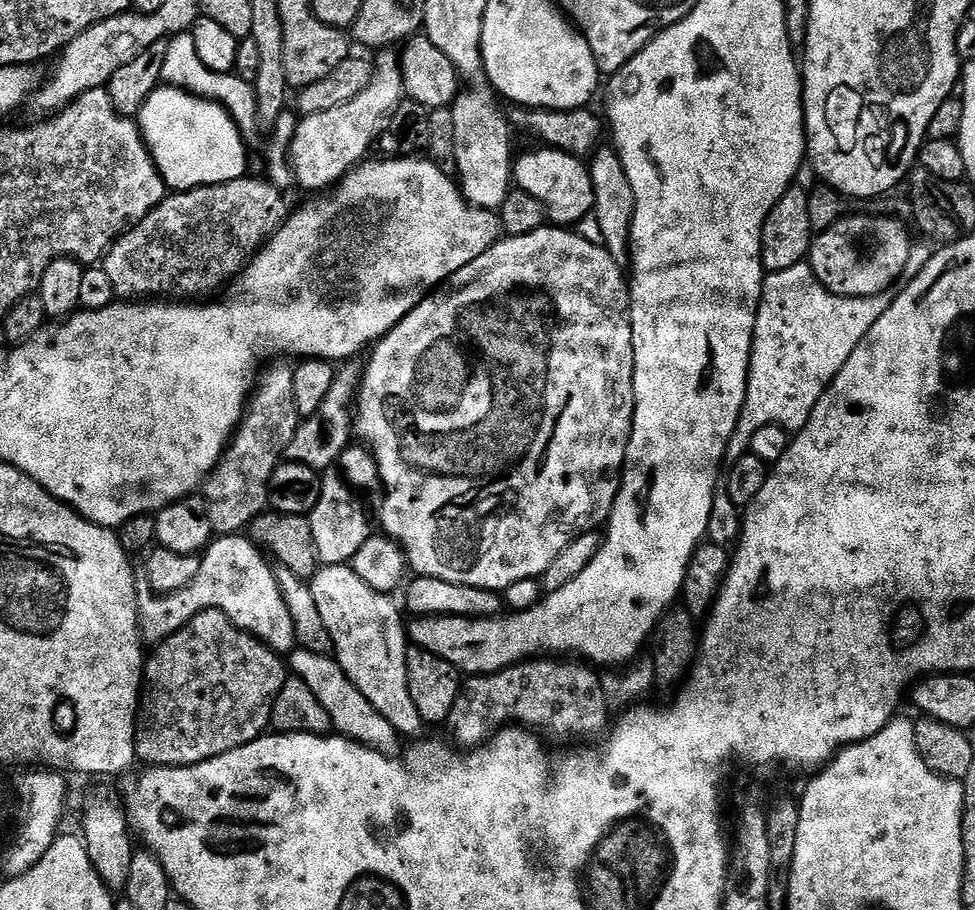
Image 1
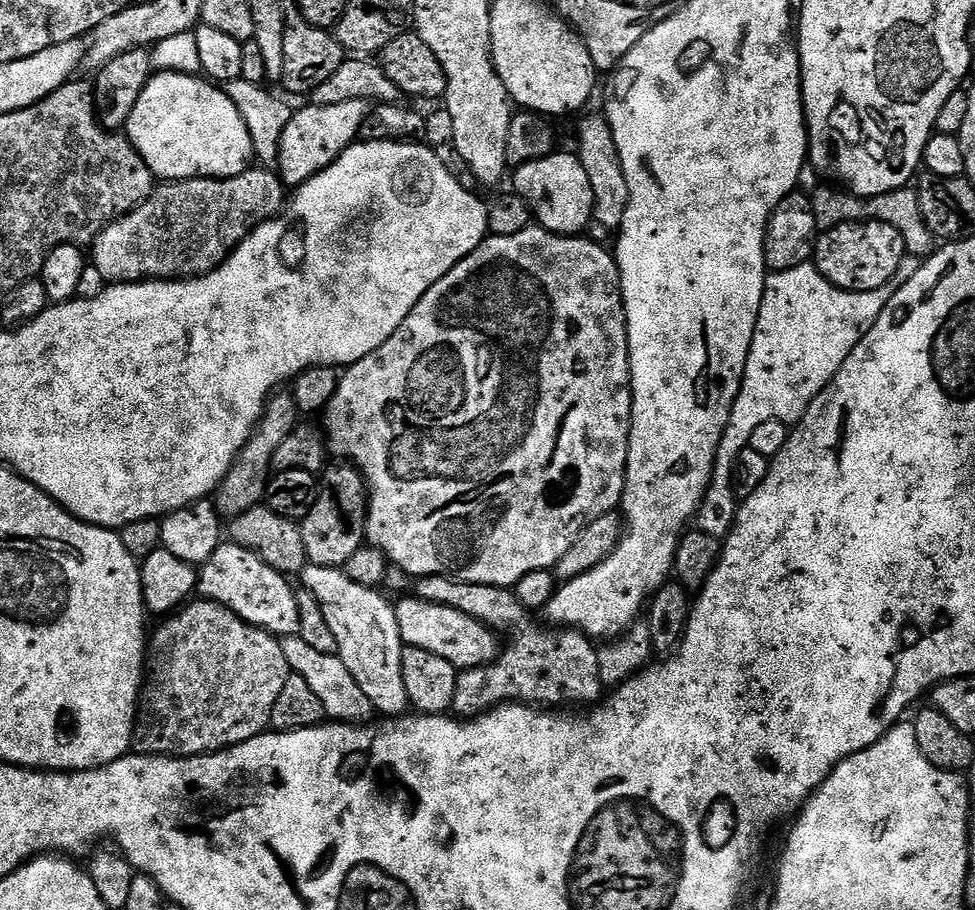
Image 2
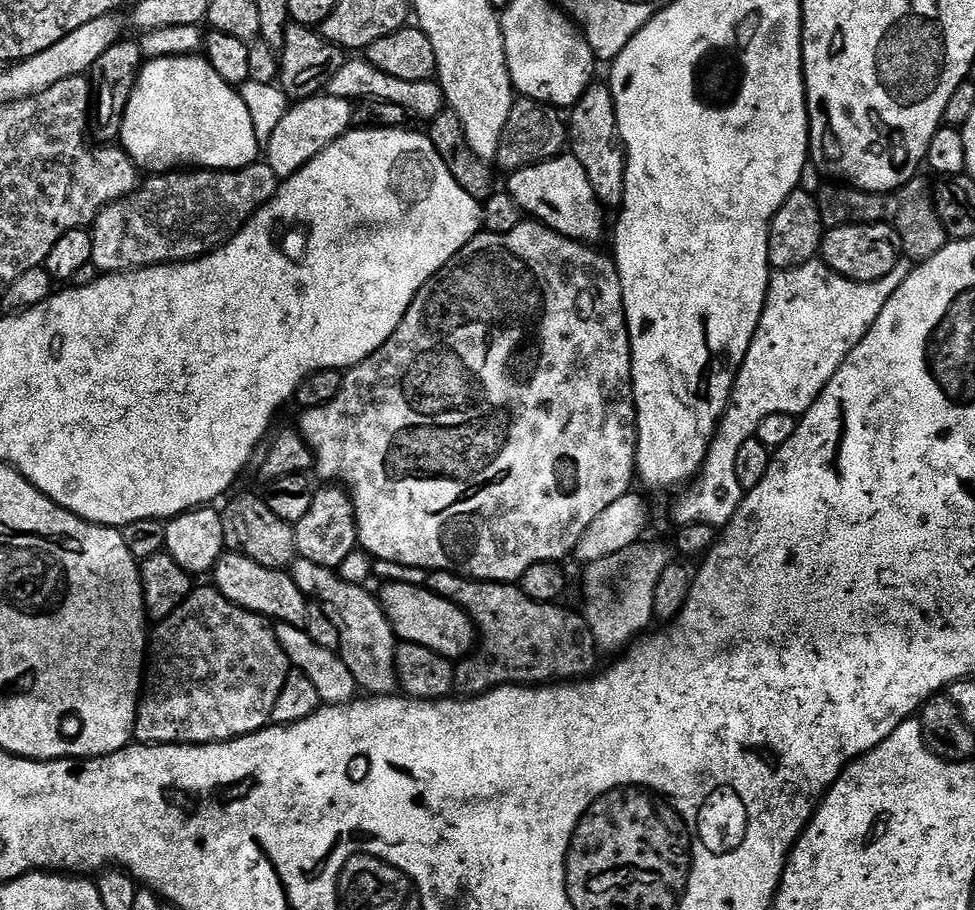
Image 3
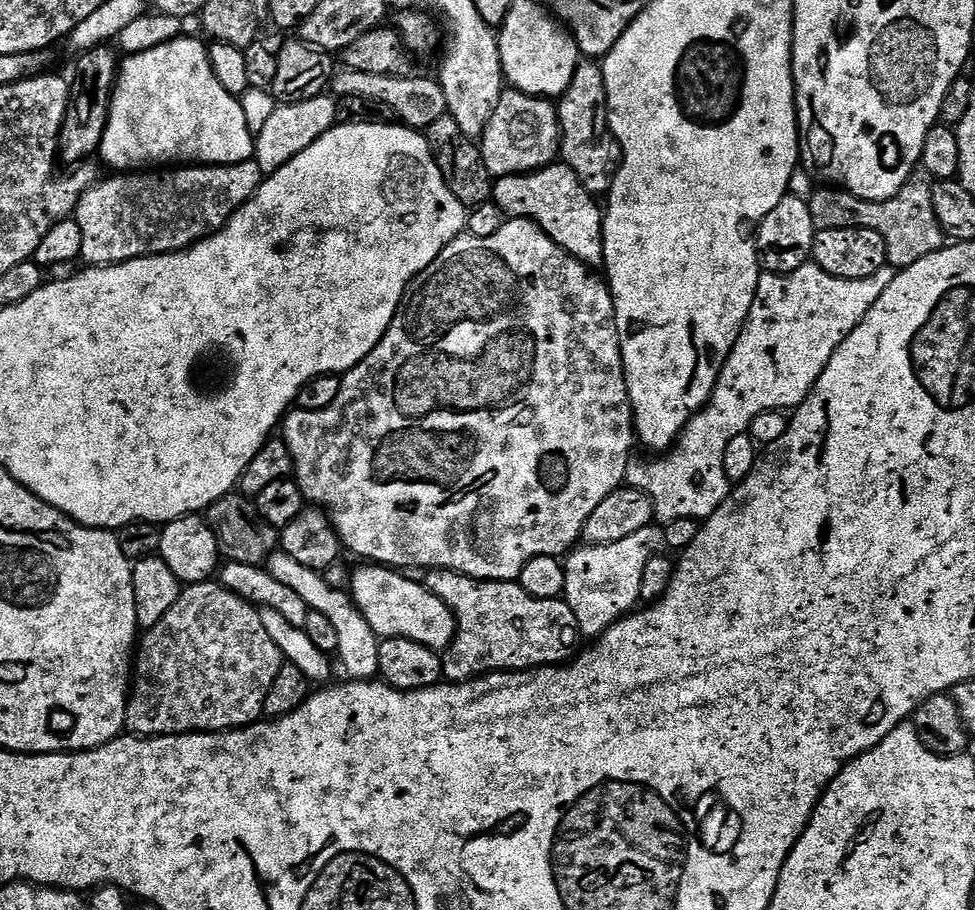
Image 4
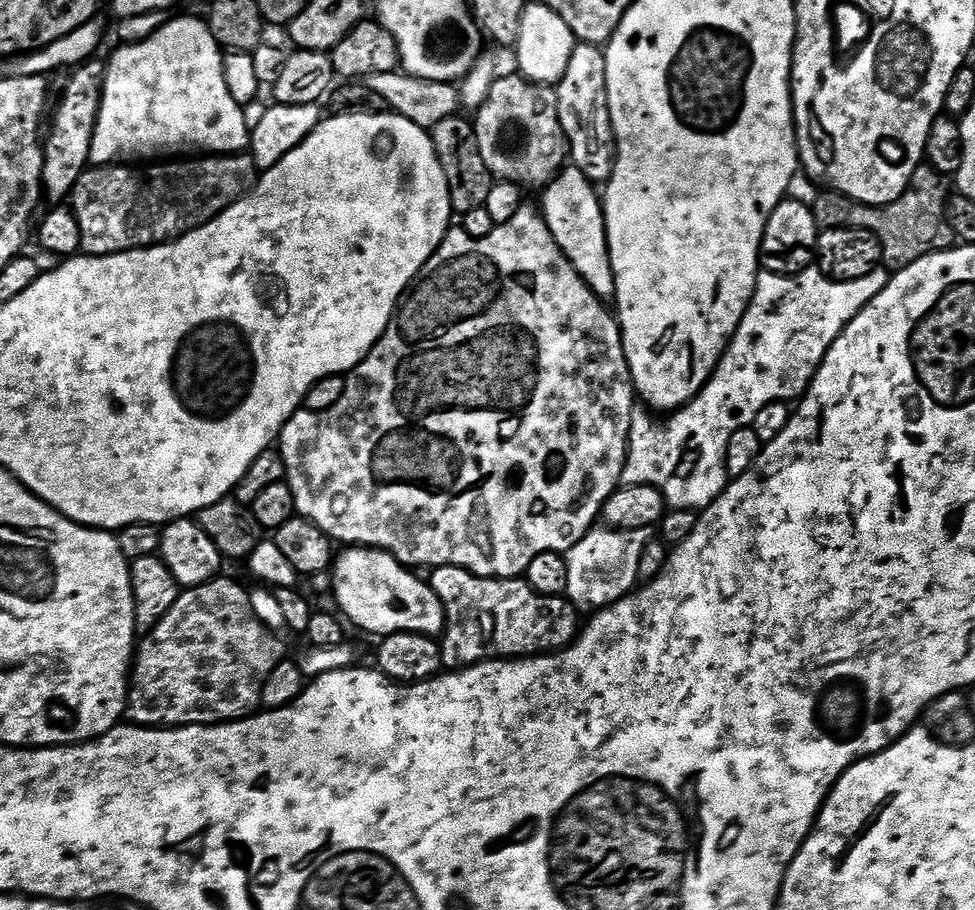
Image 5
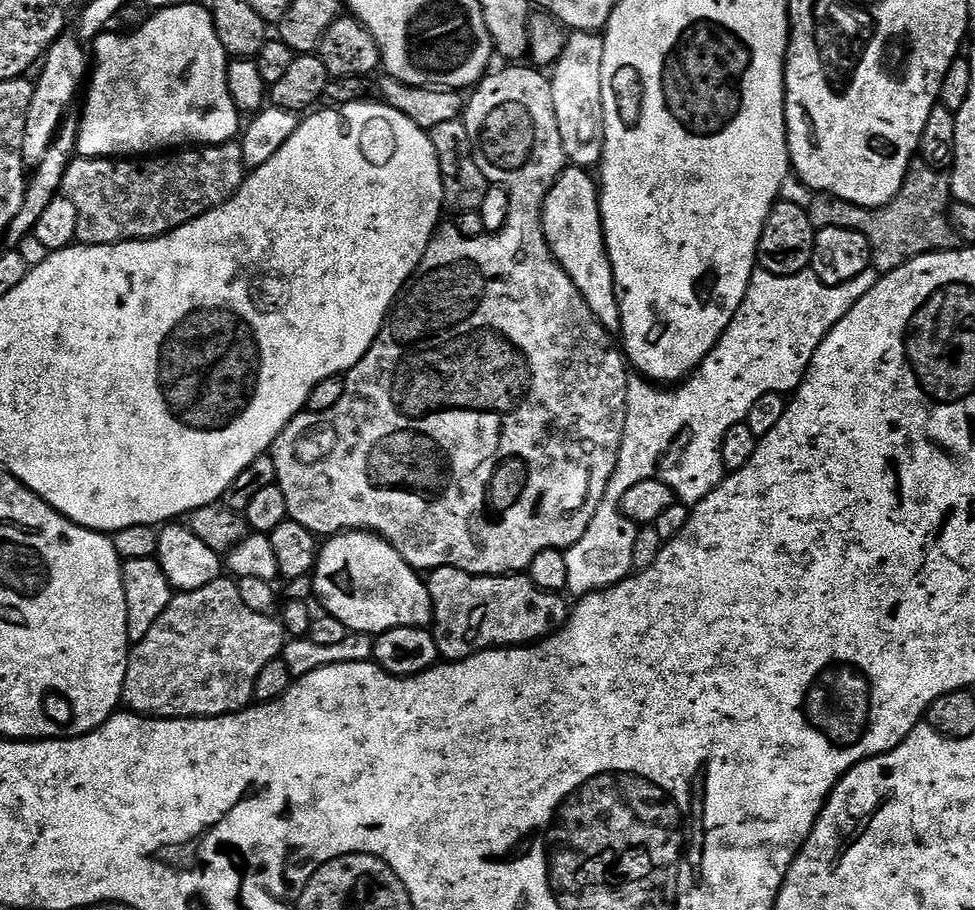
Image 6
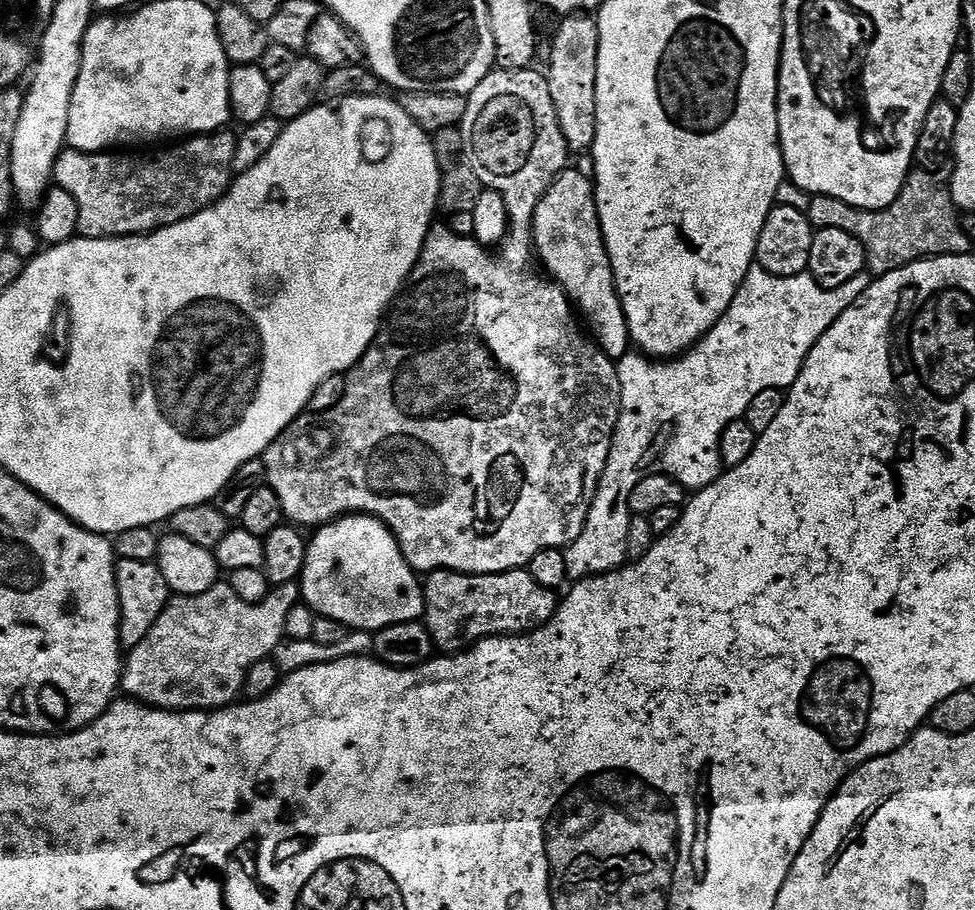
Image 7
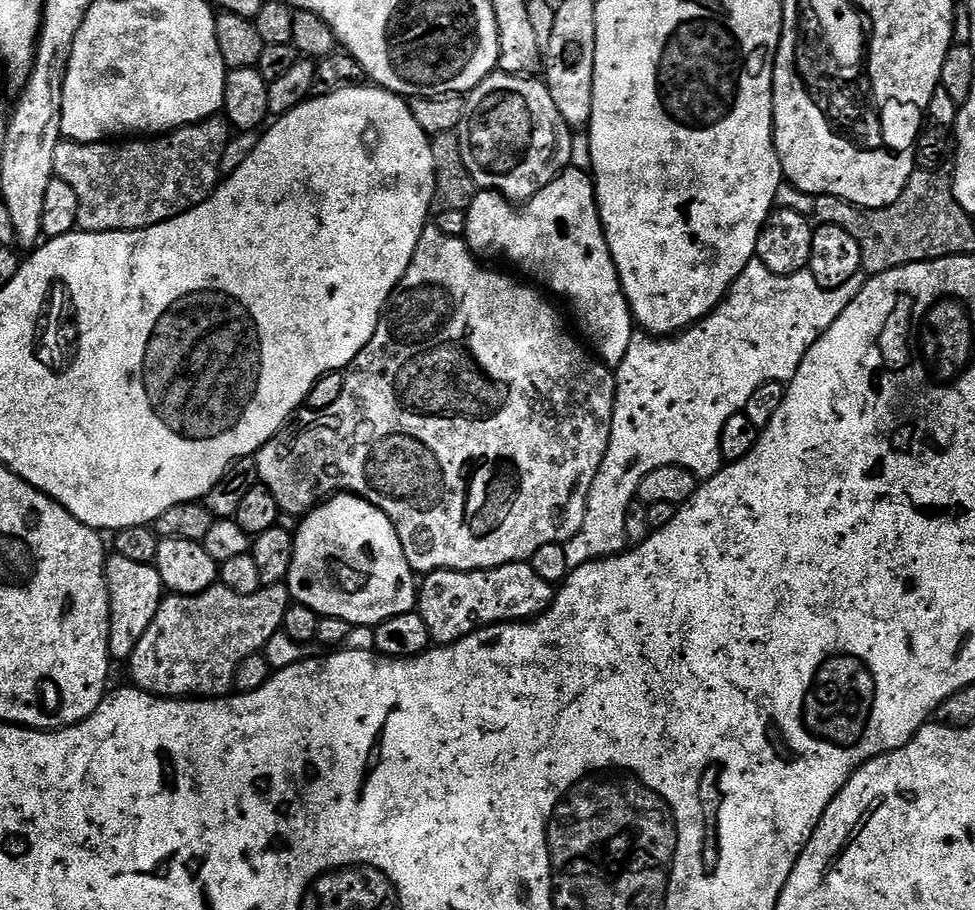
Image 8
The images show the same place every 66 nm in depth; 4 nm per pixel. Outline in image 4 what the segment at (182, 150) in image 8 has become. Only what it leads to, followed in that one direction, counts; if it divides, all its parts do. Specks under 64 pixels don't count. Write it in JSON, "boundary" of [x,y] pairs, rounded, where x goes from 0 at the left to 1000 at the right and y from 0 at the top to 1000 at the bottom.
{"boundary":[[[262,175],[243,180],[207,180],[204,182],[181,182],[169,193],[152,191],[115,191],[112,198],[99,197],[88,208],[78,223],[78,233],[84,253],[83,282],[94,292],[106,292],[125,286],[136,286],[143,281],[161,281],[167,277],[185,277],[225,255],[234,241],[252,221],[258,219],[271,201],[273,191],[263,181]]]}

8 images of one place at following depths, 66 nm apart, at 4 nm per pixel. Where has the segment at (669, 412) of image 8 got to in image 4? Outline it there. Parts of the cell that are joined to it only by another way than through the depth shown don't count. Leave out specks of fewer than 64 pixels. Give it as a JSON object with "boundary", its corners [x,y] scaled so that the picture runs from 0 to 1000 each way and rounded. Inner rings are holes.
{"boundary":[[[835,288],[825,290],[818,297],[807,301],[781,302],[771,338],[763,353],[763,360],[755,374],[755,380],[751,382],[747,397],[743,399],[743,404],[734,418],[730,438],[711,456],[709,464],[697,474],[696,484],[684,493],[680,503],[669,503],[673,505],[667,507],[666,510],[645,509],[643,535],[655,536],[673,552],[686,549],[687,553],[693,554],[694,564],[709,565],[718,574],[725,571],[749,543],[749,529],[745,525],[743,515],[743,500],[745,490],[749,490],[749,481],[764,478],[772,459],[777,455],[819,448],[833,431],[837,416],[847,407],[859,379],[882,357],[884,349],[888,349],[888,345],[896,336],[898,329],[907,322],[916,302],[916,296],[908,292],[892,305],[865,308],[845,299]],[[661,585],[646,587],[638,596],[600,597],[582,608],[578,622],[576,658],[588,670],[591,687],[598,700],[613,701],[630,682],[645,676],[657,663],[658,629],[663,614]]]}

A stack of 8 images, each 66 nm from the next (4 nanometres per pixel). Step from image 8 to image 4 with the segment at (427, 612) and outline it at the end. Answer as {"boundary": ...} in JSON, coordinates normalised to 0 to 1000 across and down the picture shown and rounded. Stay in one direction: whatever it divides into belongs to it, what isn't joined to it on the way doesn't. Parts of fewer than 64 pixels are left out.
{"boundary":[[[454,626],[440,627],[438,633],[438,646],[457,662],[468,680],[468,699],[463,710],[453,718],[456,748],[476,752],[503,738],[538,738],[541,734],[574,732],[586,725],[592,715],[591,702],[595,703],[597,698],[589,673],[578,658],[548,657],[535,648],[532,640],[524,637],[487,637],[473,629]]]}

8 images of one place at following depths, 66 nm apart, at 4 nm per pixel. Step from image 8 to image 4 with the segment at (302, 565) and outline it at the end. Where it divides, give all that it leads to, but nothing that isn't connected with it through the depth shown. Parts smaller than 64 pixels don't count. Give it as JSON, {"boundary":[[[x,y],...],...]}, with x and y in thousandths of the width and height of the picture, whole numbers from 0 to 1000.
{"boundary":[[[377,618],[361,633],[361,651],[359,658],[365,664],[365,669],[375,679],[375,684],[385,692],[387,700],[397,701],[407,699],[429,705],[438,712],[444,712],[446,716],[454,718],[455,713],[461,712],[465,701],[468,699],[468,680],[466,675],[434,641],[427,637],[417,637],[415,630],[410,626],[403,626],[397,622],[387,622],[385,619]]]}

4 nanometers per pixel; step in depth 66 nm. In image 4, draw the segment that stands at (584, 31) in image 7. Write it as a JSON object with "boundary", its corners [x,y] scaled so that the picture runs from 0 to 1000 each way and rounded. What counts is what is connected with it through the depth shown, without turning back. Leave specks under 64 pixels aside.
{"boundary":[[[599,64],[591,71],[585,95],[572,110],[572,126],[576,146],[576,171],[591,189],[601,191],[602,197],[615,198],[619,188],[631,186],[634,180],[634,159],[632,151],[626,147],[624,140],[624,116],[619,103],[619,77],[610,65]]]}

